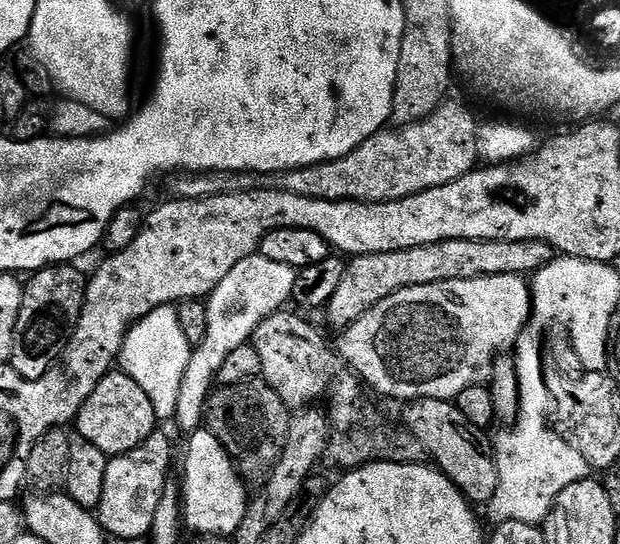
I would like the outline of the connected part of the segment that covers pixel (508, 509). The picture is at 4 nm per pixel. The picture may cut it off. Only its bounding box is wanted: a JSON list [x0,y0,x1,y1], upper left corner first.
[487,333,591,526]

